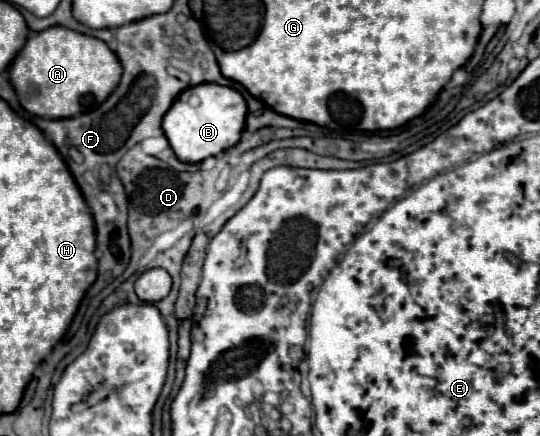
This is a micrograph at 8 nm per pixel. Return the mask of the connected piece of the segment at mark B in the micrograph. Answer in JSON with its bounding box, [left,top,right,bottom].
[162,84,246,164]

